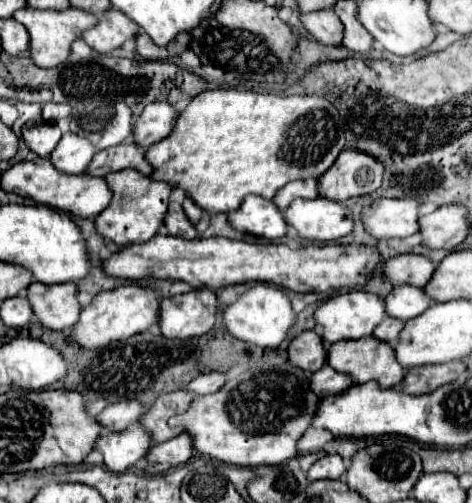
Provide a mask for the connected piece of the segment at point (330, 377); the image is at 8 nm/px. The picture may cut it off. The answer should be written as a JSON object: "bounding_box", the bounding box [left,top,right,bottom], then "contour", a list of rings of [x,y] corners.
{"bounding_box":[310,365,354,397],"contour":[[[324,365],[320,371],[312,373],[312,377],[310,377],[310,387],[320,397],[338,395],[338,393],[346,391],[350,385],[354,385],[352,377],[346,373],[334,371],[330,365]]]}

